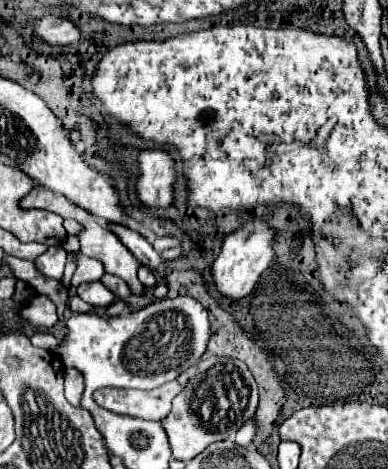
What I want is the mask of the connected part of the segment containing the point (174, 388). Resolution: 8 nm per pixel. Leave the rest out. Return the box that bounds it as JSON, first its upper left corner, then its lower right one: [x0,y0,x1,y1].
[93,381,183,421]

